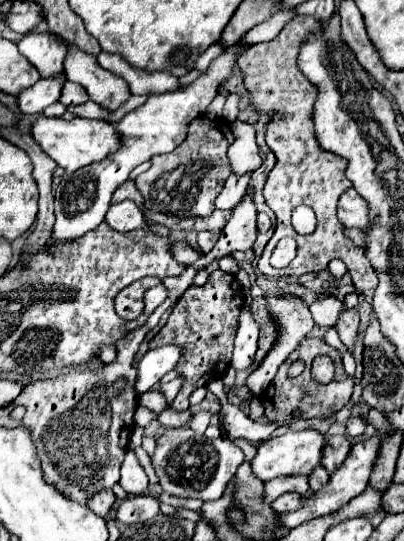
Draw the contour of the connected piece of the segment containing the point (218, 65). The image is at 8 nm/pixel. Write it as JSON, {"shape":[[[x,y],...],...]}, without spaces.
{"shape":[[[227,48],[217,60],[211,62],[209,70],[201,74],[193,84],[175,92],[153,96],[143,106],[129,112],[121,122],[117,122],[123,140],[121,150],[117,150],[115,154],[107,156],[101,162],[89,164],[87,168],[81,168],[73,174],[65,174],[61,178],[55,192],[55,232],[53,232],[55,240],[73,240],[97,228],[111,206],[111,196],[115,188],[129,178],[129,172],[141,162],[151,160],[151,156],[155,154],[165,154],[175,150],[175,146],[179,146],[185,140],[189,122],[207,110],[221,82],[229,76],[235,64],[235,54],[237,48]]]}

